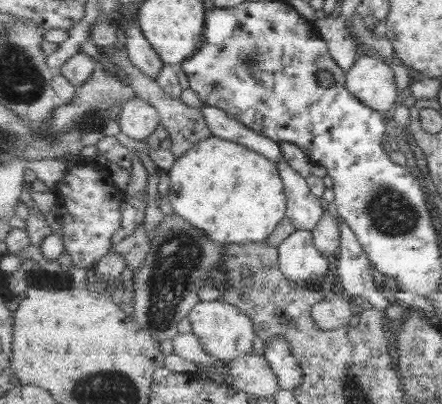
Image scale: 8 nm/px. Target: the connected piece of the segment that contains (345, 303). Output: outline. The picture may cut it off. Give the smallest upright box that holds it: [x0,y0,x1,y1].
[312,294,356,330]

